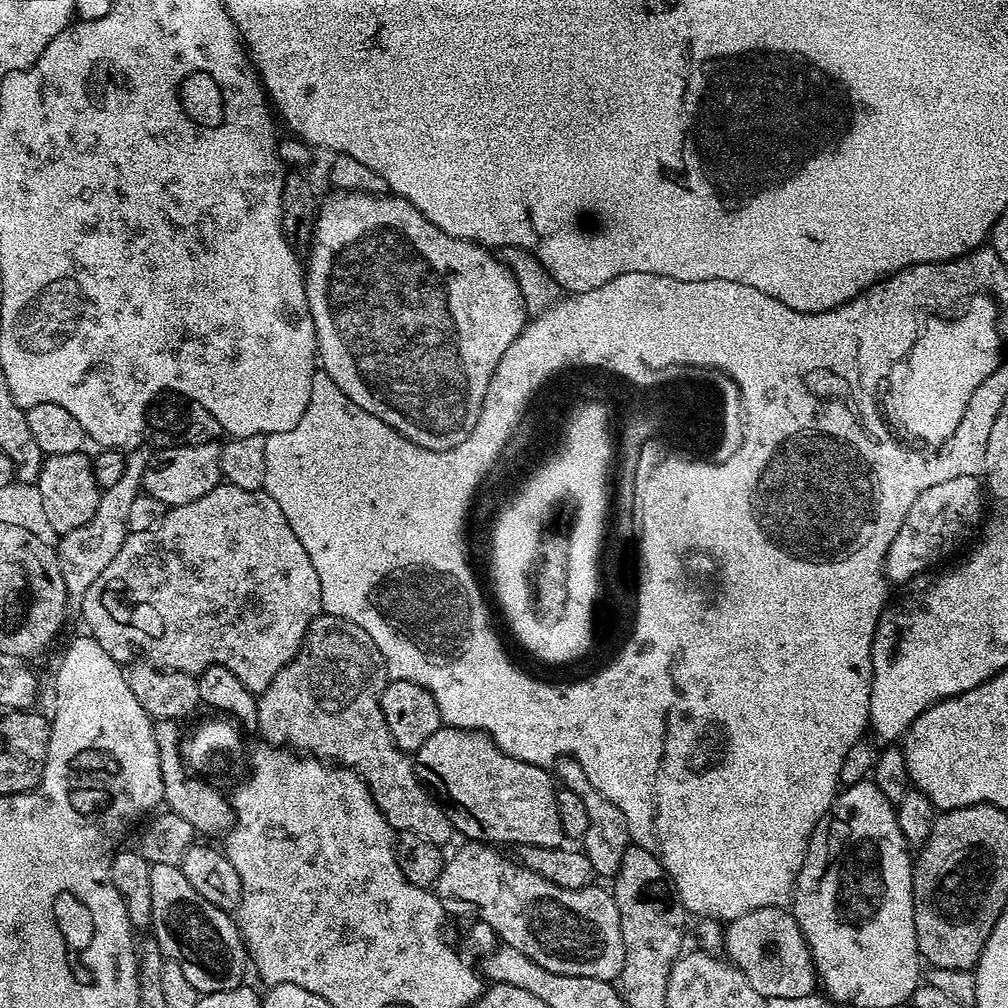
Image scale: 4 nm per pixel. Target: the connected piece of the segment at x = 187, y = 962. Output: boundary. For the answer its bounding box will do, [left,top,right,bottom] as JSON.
[150,865,249,993]

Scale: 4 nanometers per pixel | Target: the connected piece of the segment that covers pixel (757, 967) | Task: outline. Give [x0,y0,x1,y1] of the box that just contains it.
[722,907,817,1001]

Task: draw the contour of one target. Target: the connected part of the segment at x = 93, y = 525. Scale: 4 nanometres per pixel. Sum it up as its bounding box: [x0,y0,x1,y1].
[55,448,150,606]

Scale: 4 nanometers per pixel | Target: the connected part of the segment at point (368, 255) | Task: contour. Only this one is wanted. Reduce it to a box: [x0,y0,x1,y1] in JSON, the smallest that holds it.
[304,190,526,452]

